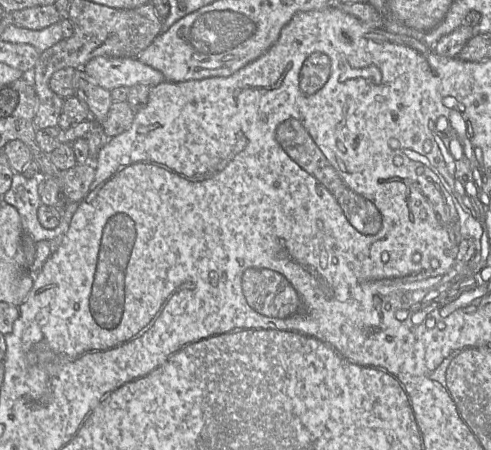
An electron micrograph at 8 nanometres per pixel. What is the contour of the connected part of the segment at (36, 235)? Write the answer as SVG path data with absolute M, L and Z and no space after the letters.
M15 173L10 189L2 196L3 202L14 206L21 217L23 234L31 236L35 242L51 241L62 233L62 227L47 229L38 219L38 208L41 205L39 184L46 180L46 175L37 173L27 178Z

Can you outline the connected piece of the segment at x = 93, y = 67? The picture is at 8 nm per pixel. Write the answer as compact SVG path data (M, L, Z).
M98 56L87 62L82 70L100 87L109 91L138 84L153 87L166 81L160 71L143 64L137 58Z

